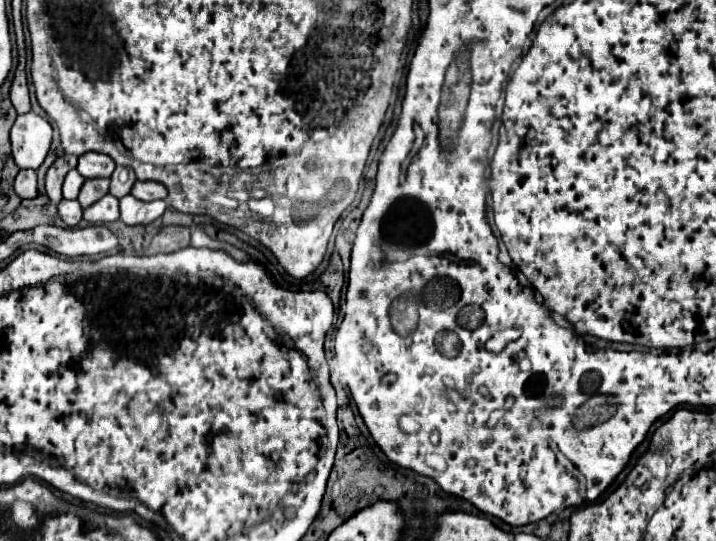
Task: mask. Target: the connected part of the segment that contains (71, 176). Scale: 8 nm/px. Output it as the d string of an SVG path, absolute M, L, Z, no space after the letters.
M75 169L75 171L69 171L67 177L65 177L65 181L63 181L63 197L65 197L65 199L77 199L83 181L85 181L85 179L77 173L77 169Z

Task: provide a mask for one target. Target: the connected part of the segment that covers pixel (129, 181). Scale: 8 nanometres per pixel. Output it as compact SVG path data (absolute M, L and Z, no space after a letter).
M117 165L115 171L113 171L113 175L111 175L109 193L111 193L113 197L121 199L121 197L125 197L125 195L131 191L131 187L133 187L135 181L137 181L137 179L135 179L135 173L133 173L131 167L121 167L121 165Z

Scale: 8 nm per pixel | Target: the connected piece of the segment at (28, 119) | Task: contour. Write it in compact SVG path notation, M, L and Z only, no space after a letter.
M29 111L17 115L11 127L11 155L21 169L37 169L51 145L53 129L47 119Z

